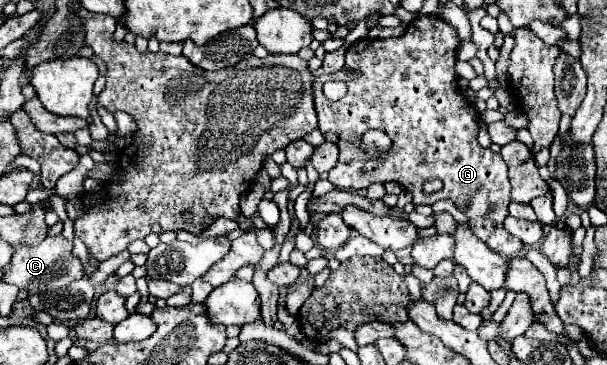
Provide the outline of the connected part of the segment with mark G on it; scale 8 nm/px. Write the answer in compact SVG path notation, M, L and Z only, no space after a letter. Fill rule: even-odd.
M417 16L399 38L387 38L387 40L371 40L363 38L347 48L345 54L345 66L347 68L361 68L363 76L353 80L351 76L331 76L335 80L345 80L349 90L345 98L331 102L323 94L323 84L329 80L317 78L313 82L313 98L315 98L315 110L319 116L319 130L325 136L325 140L335 142L339 146L339 160L335 164L335 170L329 170L329 182L337 186L339 190L349 188L367 188L373 182L399 182L407 192L413 194L413 204L435 204L441 198L449 198L457 204L457 208L467 216L471 230L479 240L483 240L491 250L503 254L503 258L513 258L523 248L523 242L519 238L511 236L503 228L503 220L507 218L507 206L509 206L509 194L511 194L511 182L507 178L507 164L503 158L487 148L481 148L477 144L477 112L475 108L461 96L457 84L455 84L455 60L457 60L457 46L459 38L451 24L445 20L439 20L439 16ZM369 128L381 128L385 130L391 140L393 148L387 152L387 156L381 162L371 162L365 158L363 150L359 148L359 138ZM429 178L441 178L443 188L431 196L423 192L423 184Z

